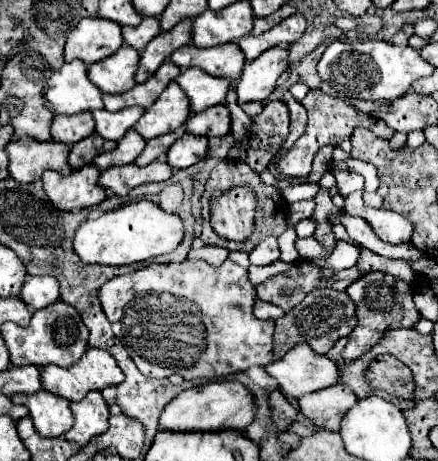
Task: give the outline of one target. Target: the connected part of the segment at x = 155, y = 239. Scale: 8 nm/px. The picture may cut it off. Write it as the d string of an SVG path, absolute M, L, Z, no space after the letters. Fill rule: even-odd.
M132 202L118 210L88 218L74 234L74 252L86 264L124 266L172 252L182 242L182 222L176 214L164 212L152 202Z

